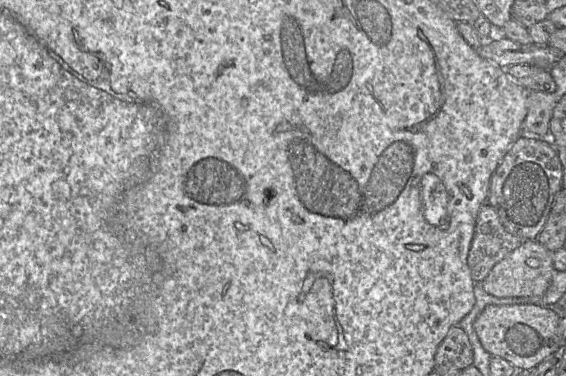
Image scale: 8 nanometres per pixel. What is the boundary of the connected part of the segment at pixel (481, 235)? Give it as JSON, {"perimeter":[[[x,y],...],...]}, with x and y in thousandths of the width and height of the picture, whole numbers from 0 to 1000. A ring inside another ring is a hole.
{"perimeter":[[[857,537],[845,566],[825,681],[837,750],[852,750],[873,705],[915,660],[922,644],[926,644],[922,636],[890,606],[878,561]]]}

